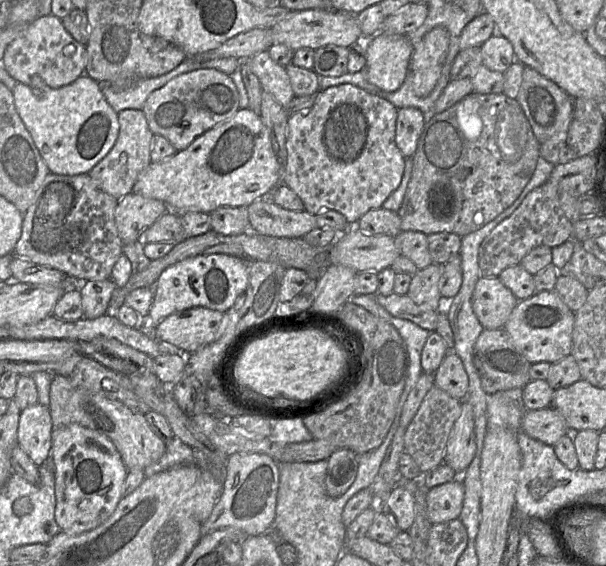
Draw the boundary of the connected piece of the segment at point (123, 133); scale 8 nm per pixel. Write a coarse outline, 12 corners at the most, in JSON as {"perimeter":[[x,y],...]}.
{"perimeter":[[142,109],[118,112],[115,144],[88,174],[119,200],[151,163]]}

